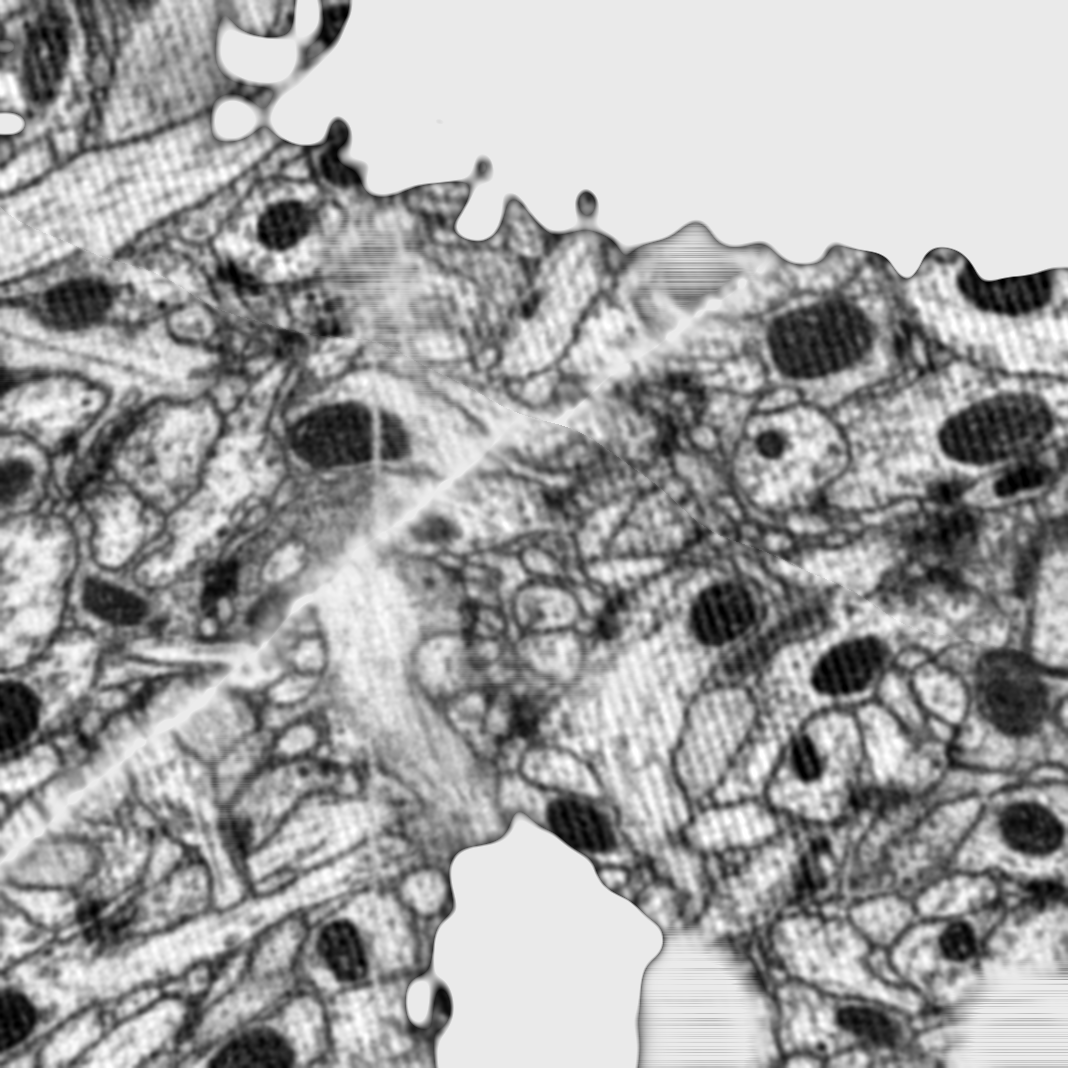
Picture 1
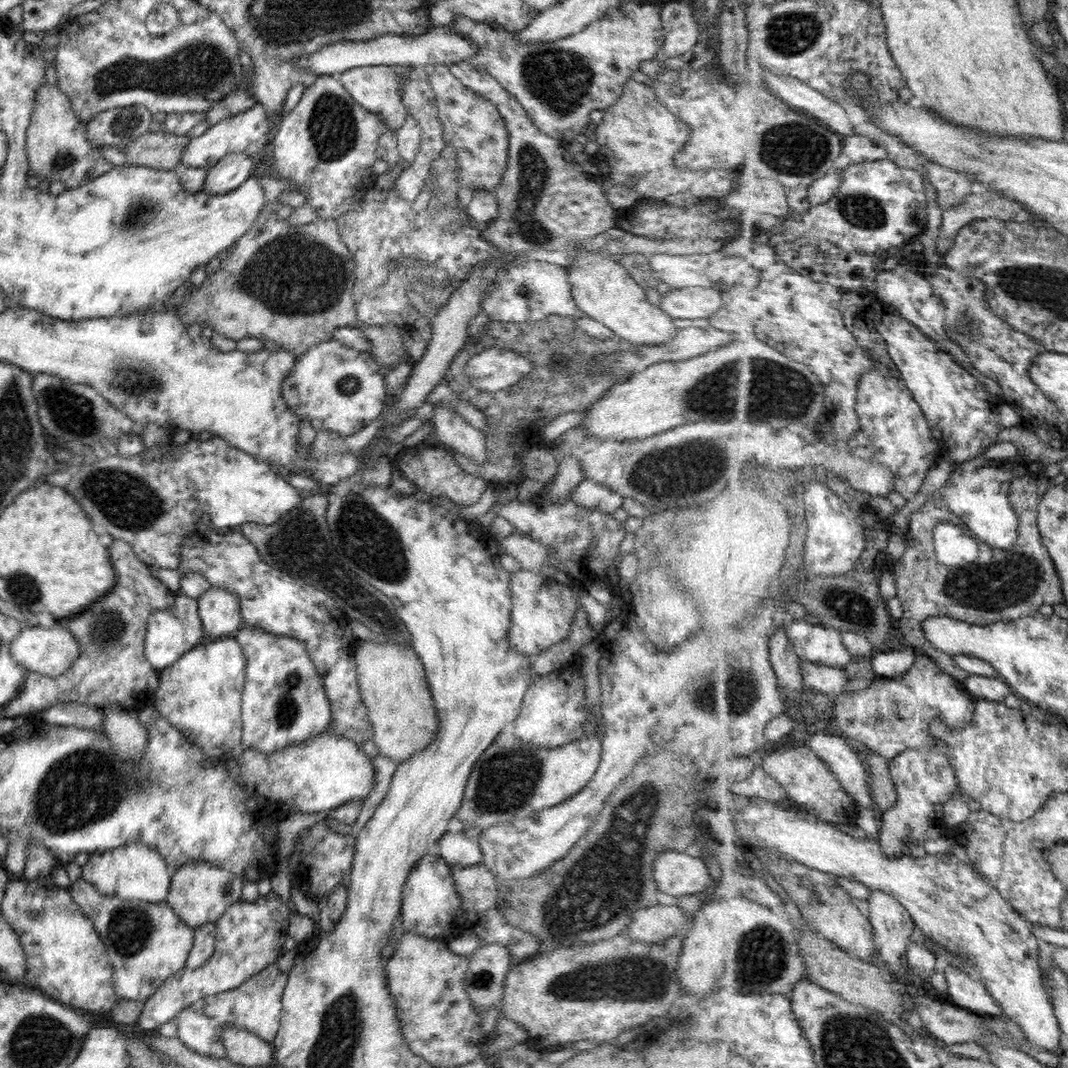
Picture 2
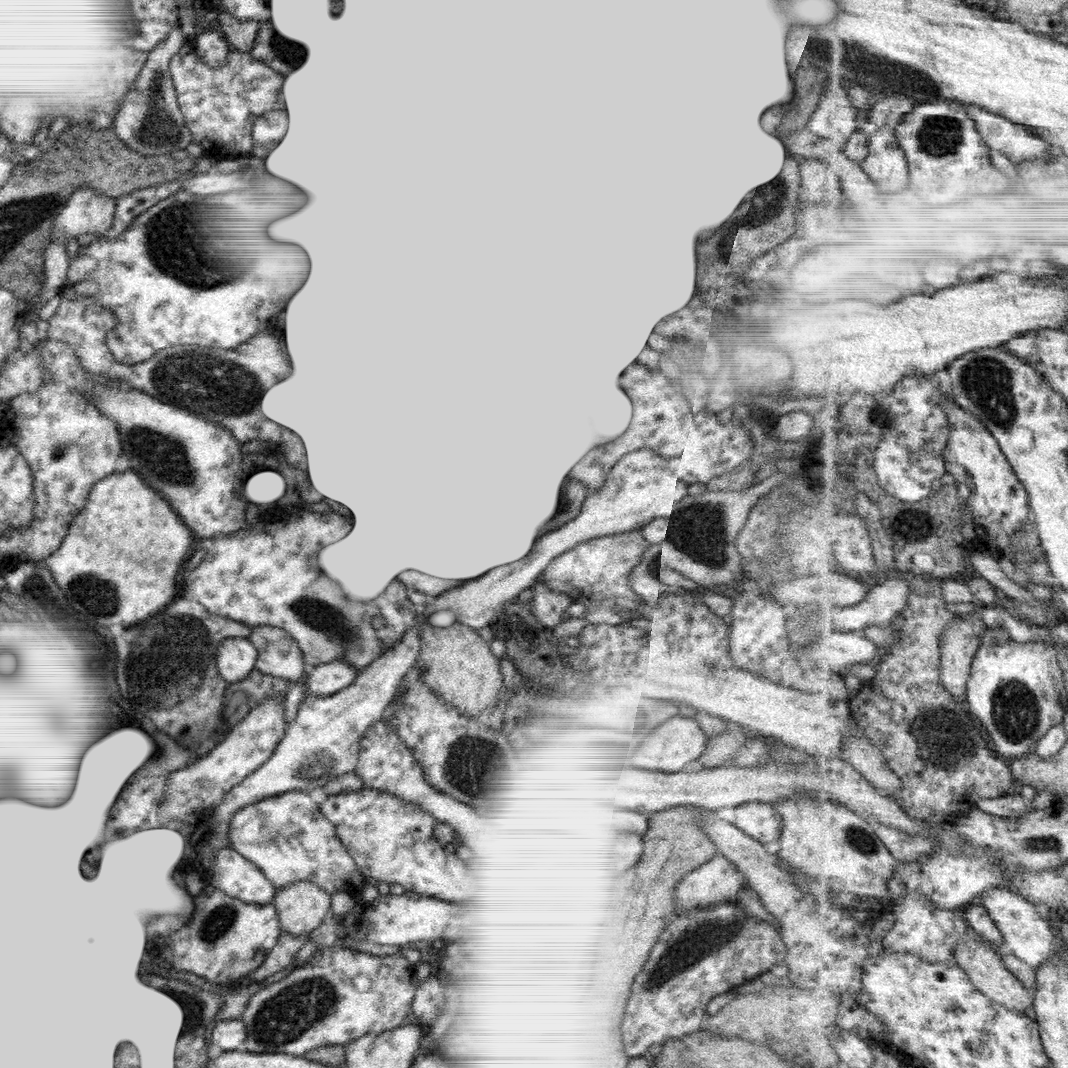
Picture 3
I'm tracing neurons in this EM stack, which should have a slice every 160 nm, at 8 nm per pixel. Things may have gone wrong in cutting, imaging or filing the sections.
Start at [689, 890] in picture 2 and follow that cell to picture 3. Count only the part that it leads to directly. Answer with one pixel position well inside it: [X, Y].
[760, 822]

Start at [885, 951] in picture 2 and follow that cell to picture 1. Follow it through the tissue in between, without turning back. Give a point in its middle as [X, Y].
[178, 789]

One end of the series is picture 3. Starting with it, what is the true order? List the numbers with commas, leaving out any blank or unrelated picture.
3, 1, 2

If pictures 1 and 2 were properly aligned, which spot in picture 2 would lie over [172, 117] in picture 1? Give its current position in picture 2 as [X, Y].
[966, 99]

